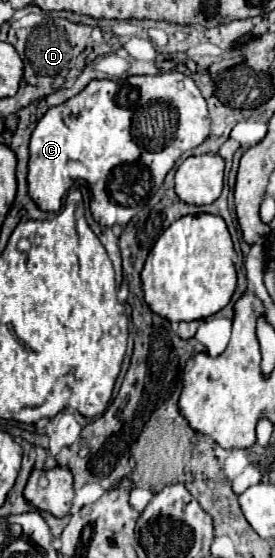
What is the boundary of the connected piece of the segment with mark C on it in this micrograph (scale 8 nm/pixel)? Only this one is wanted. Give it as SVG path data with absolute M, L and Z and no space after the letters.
M160 73L160 75L132 75L124 81L110 81L110 79L102 79L102 81L90 81L86 85L84 91L80 91L76 97L68 99L66 103L58 105L58 107L52 107L46 111L46 115L38 121L34 133L32 133L32 139L30 139L30 163L28 163L28 185L30 185L30 197L36 201L36 205L42 209L42 211L58 211L60 205L62 205L62 197L66 195L66 189L70 189L72 185L88 185L90 191L92 191L92 201L90 201L90 211L92 211L92 217L102 225L102 227L112 227L112 225L126 225L142 207L144 203L150 199L150 195L160 189L160 185L164 183L164 177L166 173L174 167L176 159L184 153L184 151L190 151L198 145L202 145L206 141L210 133L210 117L208 117L208 107L206 107L206 101L200 93L200 89L196 87L196 83L184 75L184 73Z

